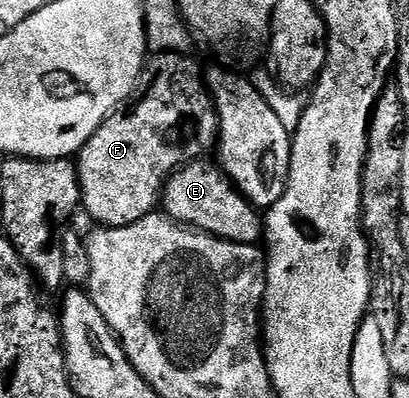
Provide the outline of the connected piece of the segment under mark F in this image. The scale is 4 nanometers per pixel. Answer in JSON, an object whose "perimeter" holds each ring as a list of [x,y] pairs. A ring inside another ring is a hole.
{"perimeter":[[[171,51],[155,54],[147,62],[136,91],[137,98],[121,113],[111,115],[76,156],[78,180],[82,186],[80,207],[98,222],[99,228],[127,227],[129,223],[140,221],[151,214],[157,208],[154,206],[157,203],[159,206],[163,198],[166,180],[179,167],[209,156],[206,154],[215,150],[220,139],[218,109],[204,78],[204,71],[202,75],[194,57],[177,55]]]}

